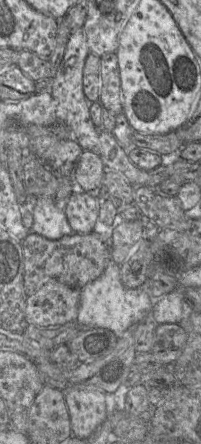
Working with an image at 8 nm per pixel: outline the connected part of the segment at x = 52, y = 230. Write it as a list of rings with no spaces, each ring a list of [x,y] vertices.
[[[39,198],[33,201],[31,213],[33,224],[29,231],[32,233],[49,240],[58,240],[74,233],[68,223],[63,203]]]

